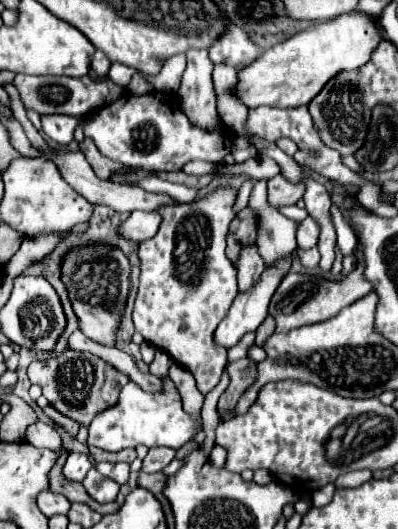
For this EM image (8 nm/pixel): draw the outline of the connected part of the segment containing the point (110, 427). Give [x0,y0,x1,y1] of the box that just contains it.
[87,377,199,451]

